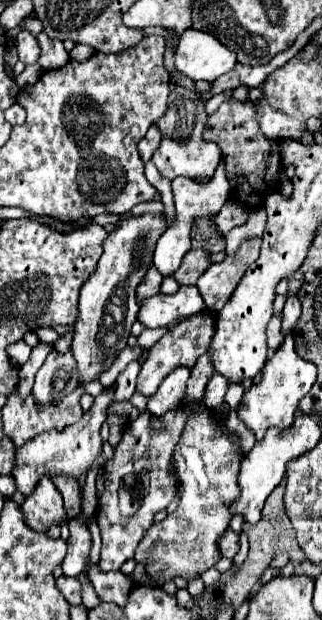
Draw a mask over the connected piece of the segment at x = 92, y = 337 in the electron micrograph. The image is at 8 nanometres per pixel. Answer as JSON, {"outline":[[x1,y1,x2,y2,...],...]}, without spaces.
{"outline":[[142,213,120,221,118,229,104,241,104,253,96,271,84,283,80,293,80,315,76,321,72,353,78,369,78,387,86,381,98,379,108,367,112,367,118,353,126,347,132,323,138,315,136,287,142,281,158,237,164,233,166,219,158,213]]}

